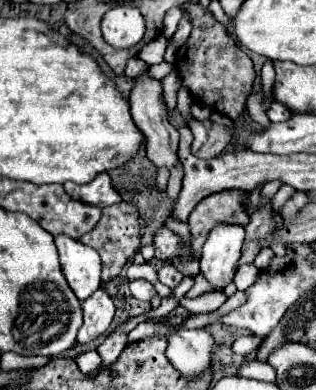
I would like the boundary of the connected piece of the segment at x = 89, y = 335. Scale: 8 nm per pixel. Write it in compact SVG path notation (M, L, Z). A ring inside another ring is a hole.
M99 288L91 298L83 300L81 306L83 306L83 326L79 330L77 342L87 344L107 332L107 328L113 322L115 304L109 298L109 294L103 288Z

